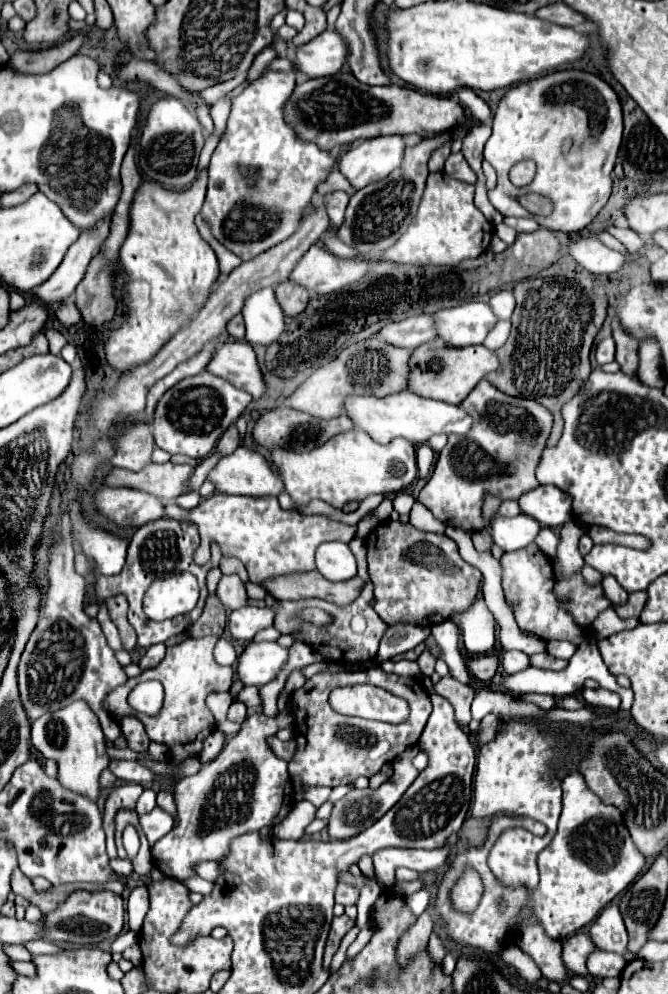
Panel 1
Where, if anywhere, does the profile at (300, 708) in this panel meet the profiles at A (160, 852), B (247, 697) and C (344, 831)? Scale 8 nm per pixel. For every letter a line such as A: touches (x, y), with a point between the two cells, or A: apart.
A: touches (290, 778)
B: apart
C: touches (403, 751)

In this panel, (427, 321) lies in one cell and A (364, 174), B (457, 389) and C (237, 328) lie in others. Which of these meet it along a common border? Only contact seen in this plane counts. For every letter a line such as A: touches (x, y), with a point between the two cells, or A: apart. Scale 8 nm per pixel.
A: apart
B: touches (425, 342)
C: apart

